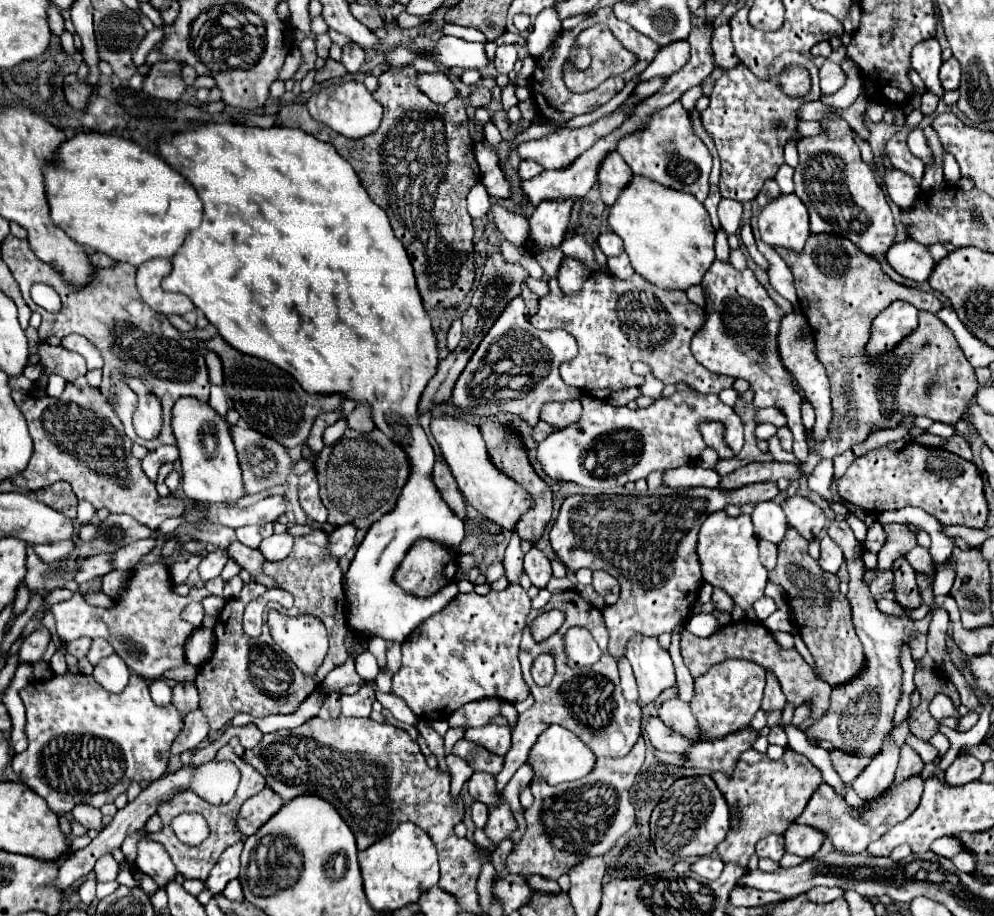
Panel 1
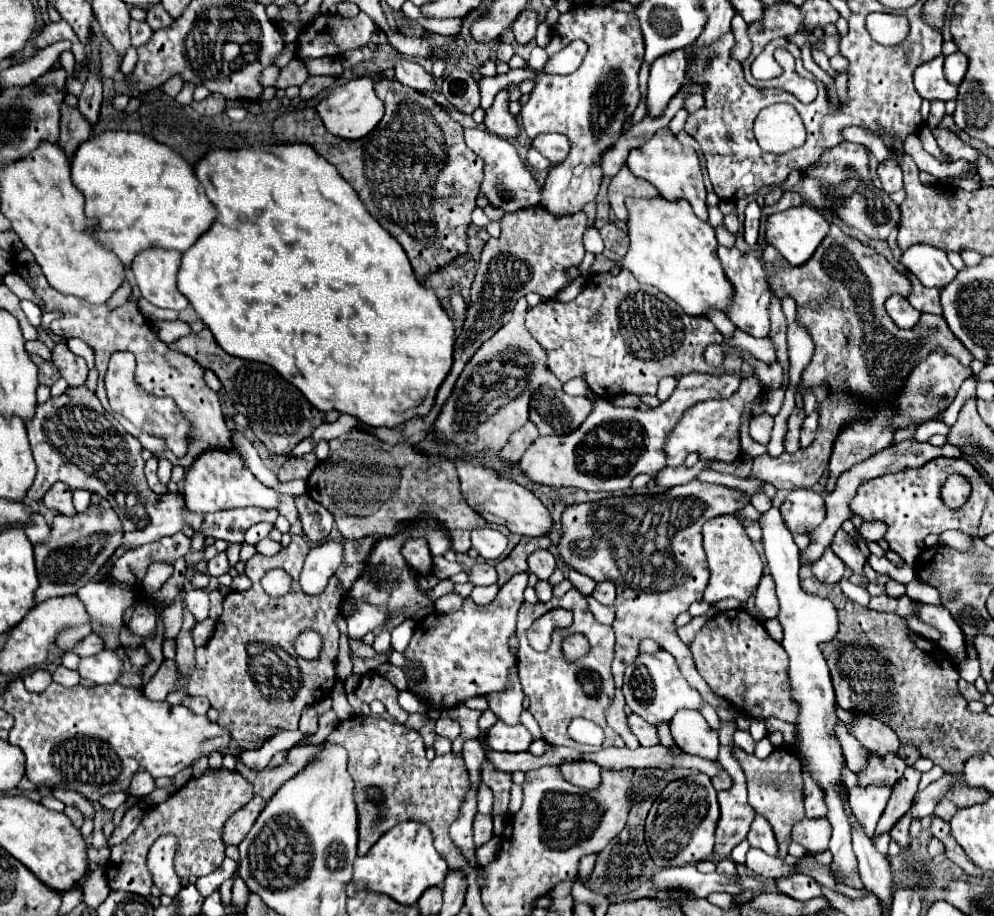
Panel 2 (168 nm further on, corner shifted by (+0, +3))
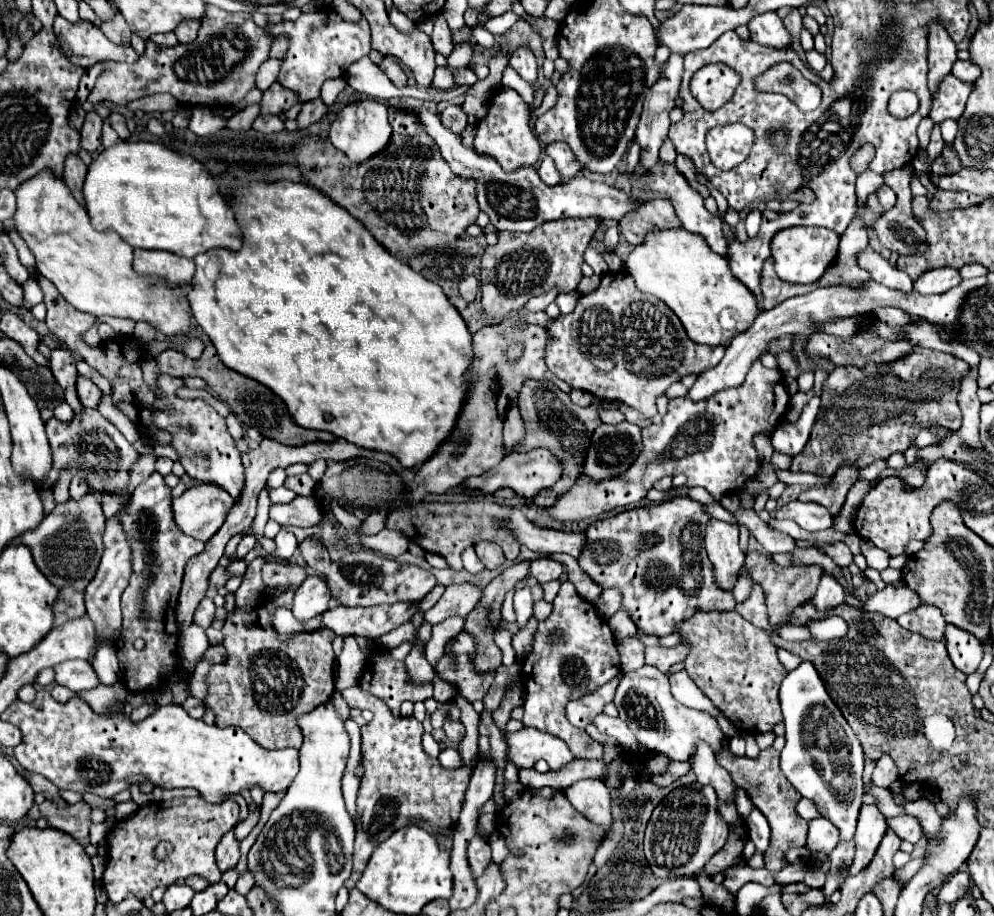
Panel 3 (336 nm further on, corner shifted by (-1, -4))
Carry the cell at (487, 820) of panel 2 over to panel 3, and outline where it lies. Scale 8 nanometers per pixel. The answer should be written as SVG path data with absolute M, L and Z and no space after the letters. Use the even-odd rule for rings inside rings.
M475 836L467 846L467 860L469 860L469 866L471 866L473 878L479 878L483 874L483 870L487 868L489 860L491 860L489 844L483 838Z

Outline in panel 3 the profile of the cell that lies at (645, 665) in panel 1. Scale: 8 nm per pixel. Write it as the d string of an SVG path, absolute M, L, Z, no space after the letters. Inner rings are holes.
M643 666L635 672L627 672L617 686L613 704L619 710L619 718L633 730L635 738L651 752L669 756L671 760L689 762L697 750L697 744L707 742L715 754L725 746L725 736L717 726L717 720L707 712L691 710L677 702L669 690L669 674L655 666Z

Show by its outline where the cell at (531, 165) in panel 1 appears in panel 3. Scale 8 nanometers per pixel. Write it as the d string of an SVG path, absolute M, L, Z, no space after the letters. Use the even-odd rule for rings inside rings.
M549 156L543 158L543 162L541 162L541 166L539 166L539 176L541 176L541 180L543 180L545 184L549 184L549 186L555 186L555 184L561 184L561 182L563 182L561 174L559 174L557 168L555 168L555 162L553 162Z

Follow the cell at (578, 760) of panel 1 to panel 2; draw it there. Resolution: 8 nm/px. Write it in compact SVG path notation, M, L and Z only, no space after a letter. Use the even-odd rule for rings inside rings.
M564 761L558 769L566 781L586 789L594 789L594 785L600 783L600 767L594 761Z

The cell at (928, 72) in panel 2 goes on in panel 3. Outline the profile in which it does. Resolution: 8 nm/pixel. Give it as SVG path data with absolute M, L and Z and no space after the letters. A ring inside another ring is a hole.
M949 74L945 78L945 82L941 82L937 96L933 96L933 106L931 106L929 118L937 124L941 124L943 120L949 120L949 118L959 120L973 88L975 88L973 84L965 84Z

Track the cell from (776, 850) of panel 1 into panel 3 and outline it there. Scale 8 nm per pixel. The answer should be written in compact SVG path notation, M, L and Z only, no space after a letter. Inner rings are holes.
M753 808L753 812L751 812L749 818L745 820L745 824L747 824L747 828L749 828L749 838L755 842L757 850L765 852L767 846L769 846L769 834L771 834L767 818L761 814L761 810Z

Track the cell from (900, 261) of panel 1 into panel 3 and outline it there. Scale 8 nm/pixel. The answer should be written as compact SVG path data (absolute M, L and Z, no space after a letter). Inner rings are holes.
M935 268L935 270L929 270L929 272L925 272L917 278L915 290L921 292L923 296L943 294L943 292L955 288L959 282L961 282L959 270L955 270L955 268Z

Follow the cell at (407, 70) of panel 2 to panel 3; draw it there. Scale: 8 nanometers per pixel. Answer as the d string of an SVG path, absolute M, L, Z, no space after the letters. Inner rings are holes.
M385 56L379 64L377 64L387 76L389 76L389 80L397 86L397 88L401 88L401 86L407 86L407 74L405 74L405 70L403 70L403 66L395 60L395 58L391 58L391 56Z

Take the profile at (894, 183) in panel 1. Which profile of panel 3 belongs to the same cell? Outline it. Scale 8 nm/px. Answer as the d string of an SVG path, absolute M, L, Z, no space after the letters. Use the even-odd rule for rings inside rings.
M881 186L881 188L877 188L877 198L879 198L879 204L883 206L883 210L889 210L889 208L893 208L895 206L895 200L897 200L897 196L895 196L895 192L889 188L889 186Z

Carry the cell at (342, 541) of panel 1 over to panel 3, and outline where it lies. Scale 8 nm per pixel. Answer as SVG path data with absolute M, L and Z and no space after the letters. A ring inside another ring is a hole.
M307 576L305 582L297 588L293 598L293 616L299 622L307 622L317 614L323 614L329 608L329 588L325 588L325 580L321 576Z

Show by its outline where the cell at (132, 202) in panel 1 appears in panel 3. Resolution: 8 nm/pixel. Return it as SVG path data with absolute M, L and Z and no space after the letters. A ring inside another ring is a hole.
M117 142L89 166L83 186L87 214L99 232L113 230L129 246L169 250L195 258L211 248L241 248L241 228L217 182L193 156L183 156L163 144Z

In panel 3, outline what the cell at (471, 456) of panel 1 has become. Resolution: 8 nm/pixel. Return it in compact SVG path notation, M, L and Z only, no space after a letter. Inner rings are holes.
M509 508L511 520L509 526L513 532L517 532L517 538L521 544L525 544L529 550L539 552L541 556L551 556L555 552L571 554L573 558L579 558L585 548L585 534L583 532L561 532L551 528L539 528L533 522L529 522L521 510Z

